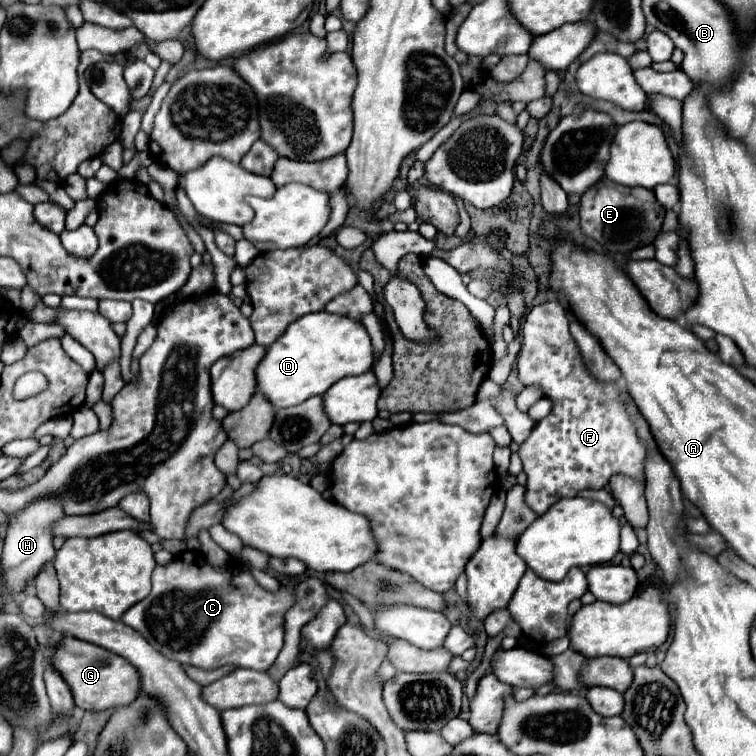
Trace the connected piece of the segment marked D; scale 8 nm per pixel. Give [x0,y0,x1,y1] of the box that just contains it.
[256,312,372,408]

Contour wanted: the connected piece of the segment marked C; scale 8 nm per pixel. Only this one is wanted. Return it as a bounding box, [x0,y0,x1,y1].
[122,550,294,670]

